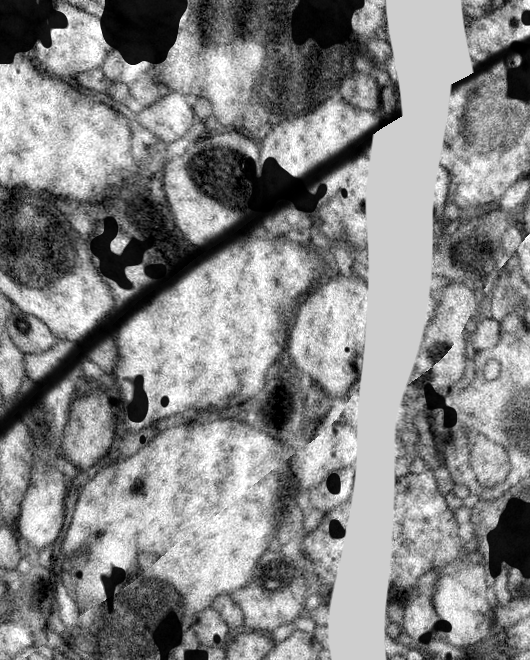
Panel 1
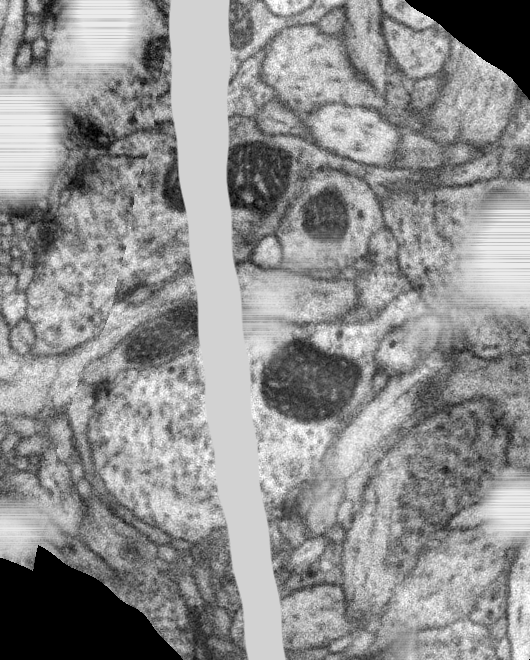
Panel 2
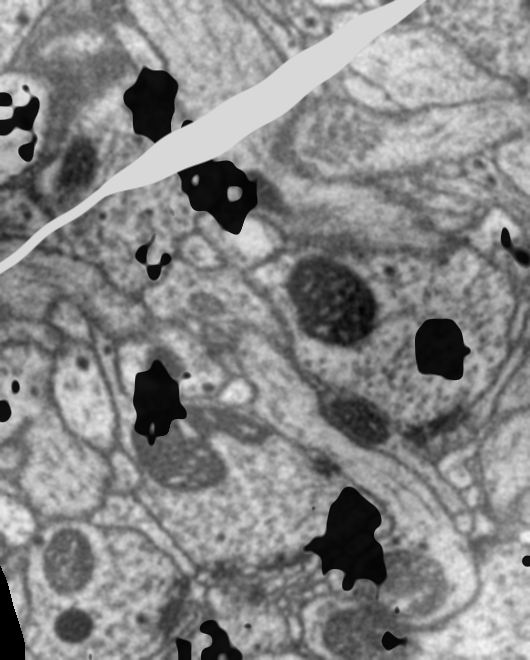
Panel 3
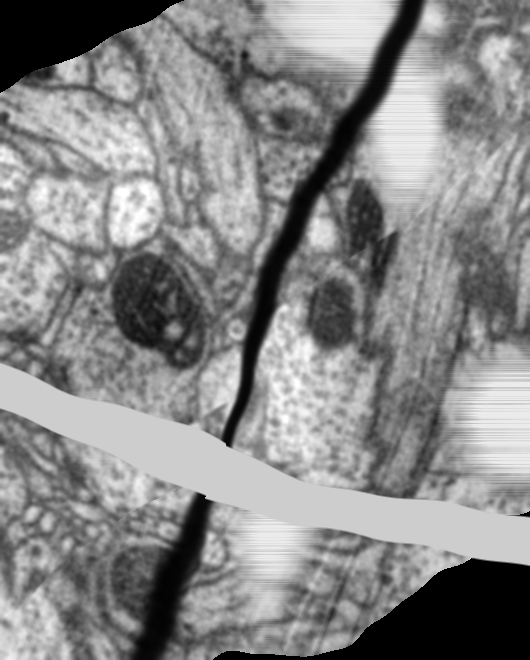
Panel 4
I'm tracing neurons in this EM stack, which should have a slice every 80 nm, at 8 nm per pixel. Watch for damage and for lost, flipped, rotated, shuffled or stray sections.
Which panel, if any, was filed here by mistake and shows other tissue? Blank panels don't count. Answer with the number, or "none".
1

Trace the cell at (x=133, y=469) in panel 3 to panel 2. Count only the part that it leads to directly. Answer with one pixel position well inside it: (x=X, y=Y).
(x=274, y=117)

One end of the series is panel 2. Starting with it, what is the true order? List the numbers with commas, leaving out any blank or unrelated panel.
2, 3, 4

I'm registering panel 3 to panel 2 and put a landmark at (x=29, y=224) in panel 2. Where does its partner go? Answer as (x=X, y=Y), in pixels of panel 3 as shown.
(x=279, y=583)

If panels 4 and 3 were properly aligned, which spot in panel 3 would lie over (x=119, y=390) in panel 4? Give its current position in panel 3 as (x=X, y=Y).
(x=259, y=514)

